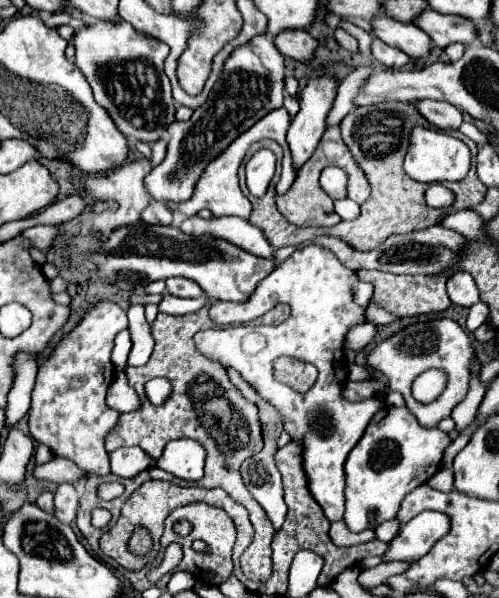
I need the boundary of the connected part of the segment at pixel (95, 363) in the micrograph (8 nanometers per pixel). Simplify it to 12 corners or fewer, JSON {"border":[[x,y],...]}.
{"border":[[97,303],[41,365],[31,437],[89,475],[105,437],[113,339],[127,313]]}

